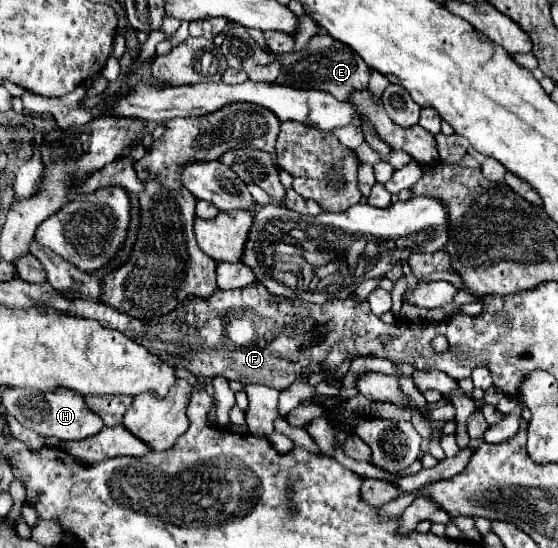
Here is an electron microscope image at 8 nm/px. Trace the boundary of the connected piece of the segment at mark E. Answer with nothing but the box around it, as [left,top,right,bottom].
[222,26,372,100]

